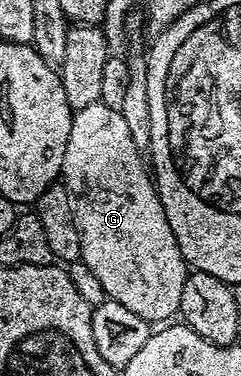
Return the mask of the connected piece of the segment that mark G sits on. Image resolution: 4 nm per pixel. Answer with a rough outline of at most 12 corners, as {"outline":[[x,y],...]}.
{"outline":[[74,110],[60,181],[106,299],[168,323],[187,263],[120,110]]}

